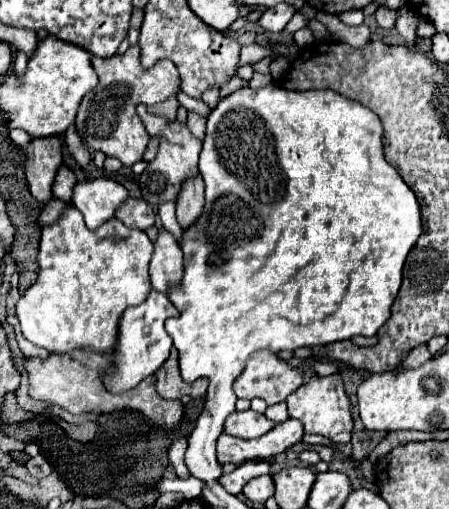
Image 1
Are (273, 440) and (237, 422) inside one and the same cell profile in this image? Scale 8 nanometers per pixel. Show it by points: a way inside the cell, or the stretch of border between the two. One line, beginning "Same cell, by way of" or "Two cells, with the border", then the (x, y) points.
Two cells, with the border (223, 432), (240, 439), (257, 439), (258, 437), (263, 437), (277, 424)

